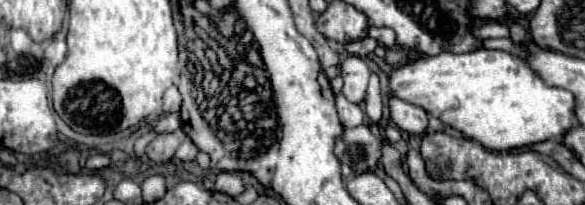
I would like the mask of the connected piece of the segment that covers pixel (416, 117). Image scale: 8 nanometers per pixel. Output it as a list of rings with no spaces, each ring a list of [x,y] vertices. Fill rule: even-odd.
[[[390,95],[390,115],[392,121],[402,129],[412,135],[420,135],[428,129],[428,115],[424,109],[414,107],[394,95]]]

